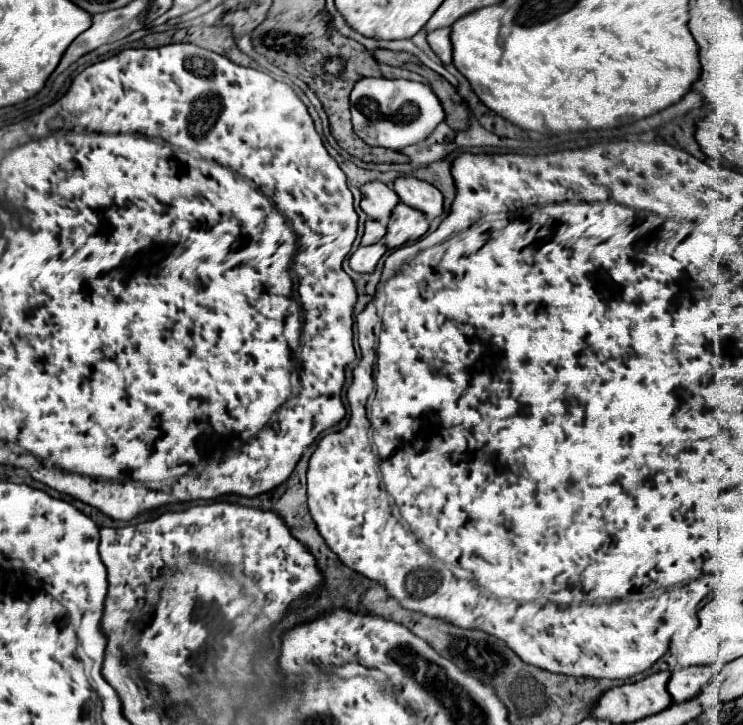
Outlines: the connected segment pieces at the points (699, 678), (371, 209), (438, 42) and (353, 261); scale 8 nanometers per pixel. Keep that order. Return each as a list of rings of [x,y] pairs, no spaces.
[[[688,666],[672,672],[668,682],[668,692],[672,694],[674,702],[686,702],[700,694],[704,684],[712,680],[714,670],[708,666]]]
[[[366,182],[362,188],[362,202],[360,208],[368,214],[368,218],[378,220],[378,222],[386,222],[392,214],[392,210],[396,208],[396,204],[400,202],[398,194],[388,188],[384,182]]]
[[[440,28],[428,32],[428,44],[438,54],[444,64],[452,62],[452,44],[450,44],[450,28]]]
[[[380,242],[370,244],[370,246],[360,246],[352,256],[350,256],[350,268],[356,272],[372,272],[378,264],[378,260],[384,256],[386,246]]]

